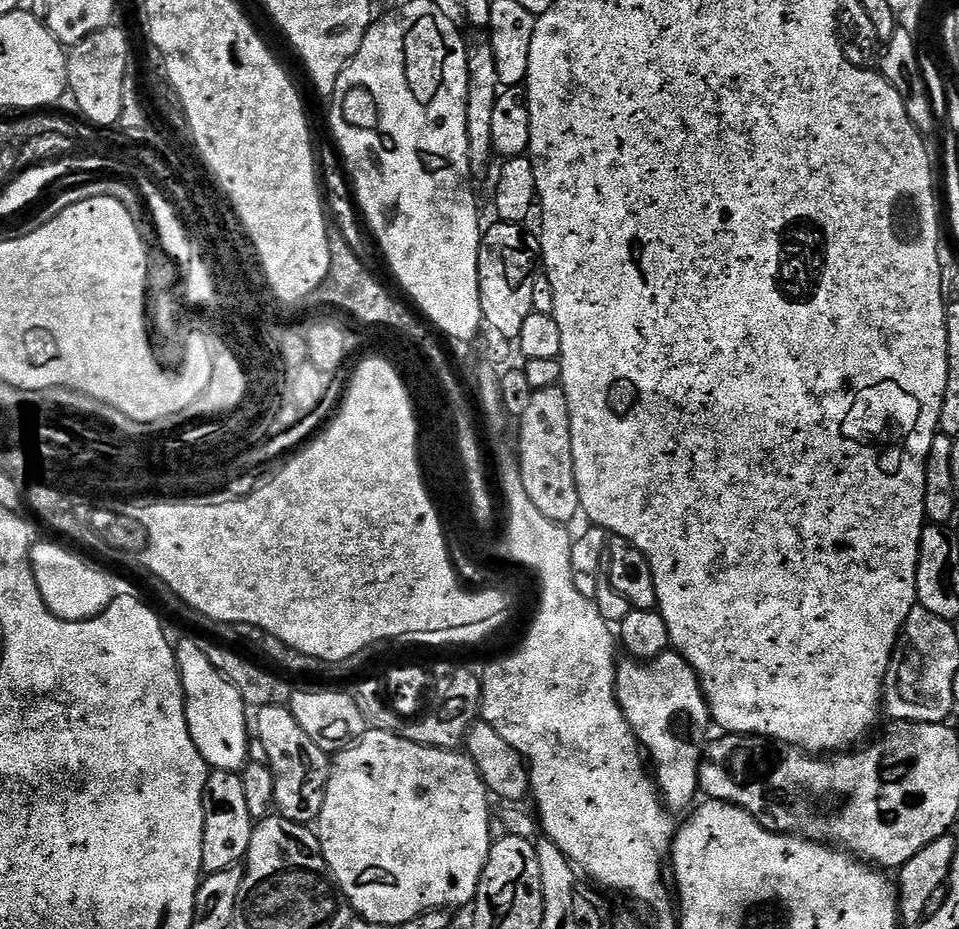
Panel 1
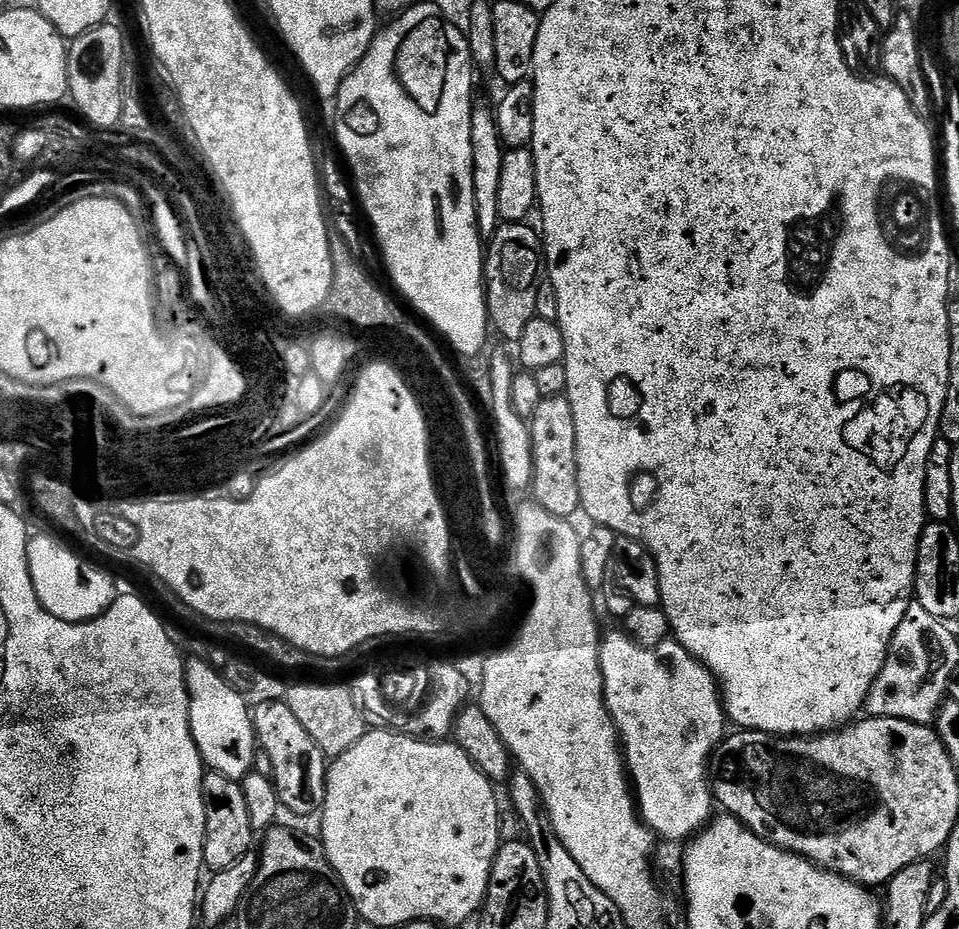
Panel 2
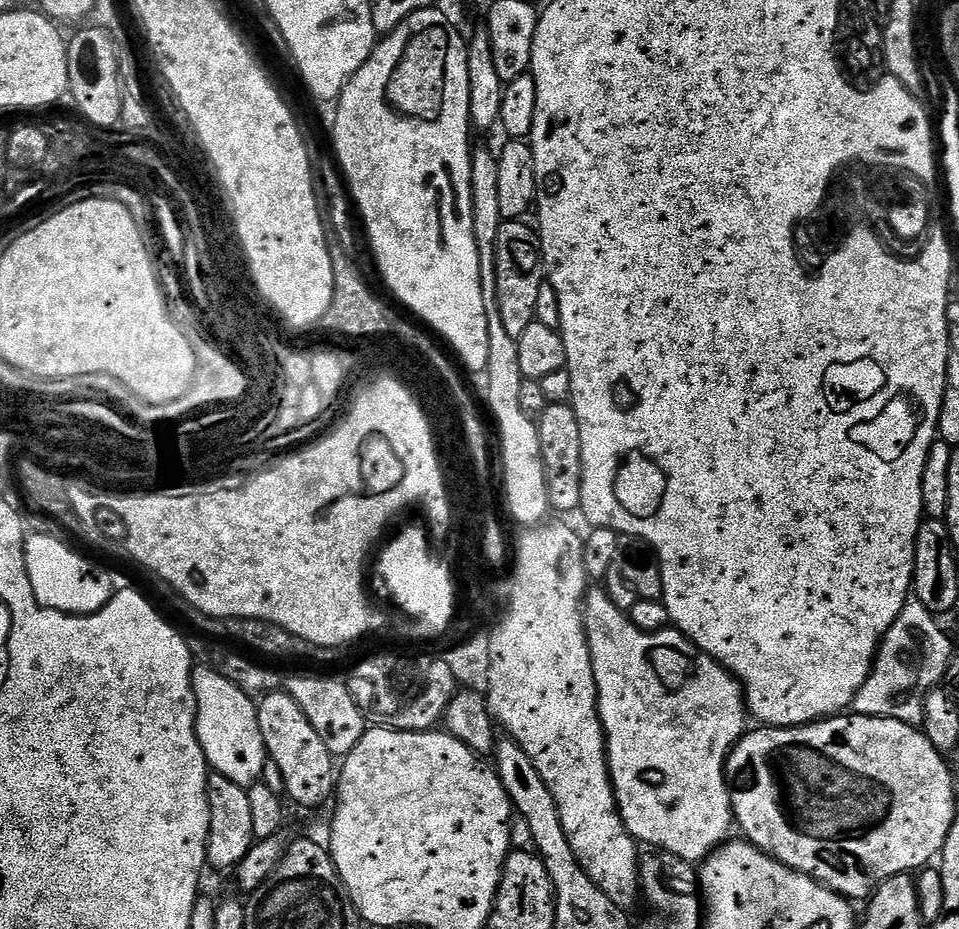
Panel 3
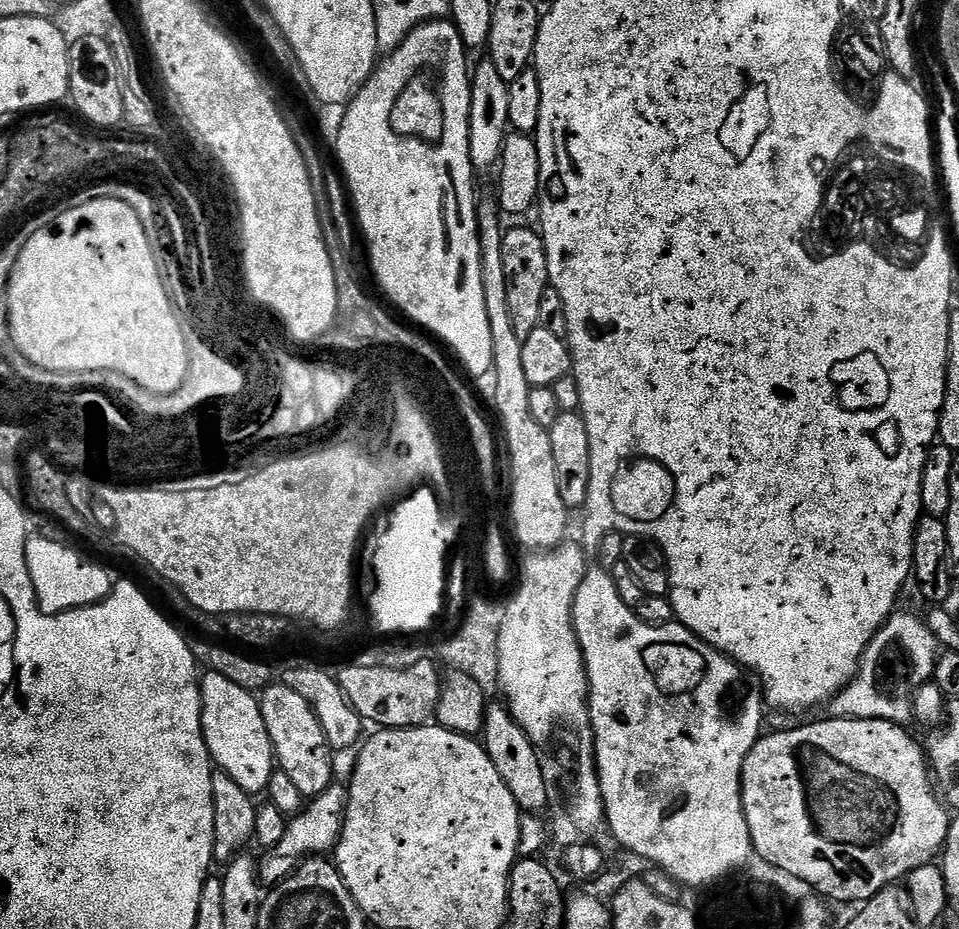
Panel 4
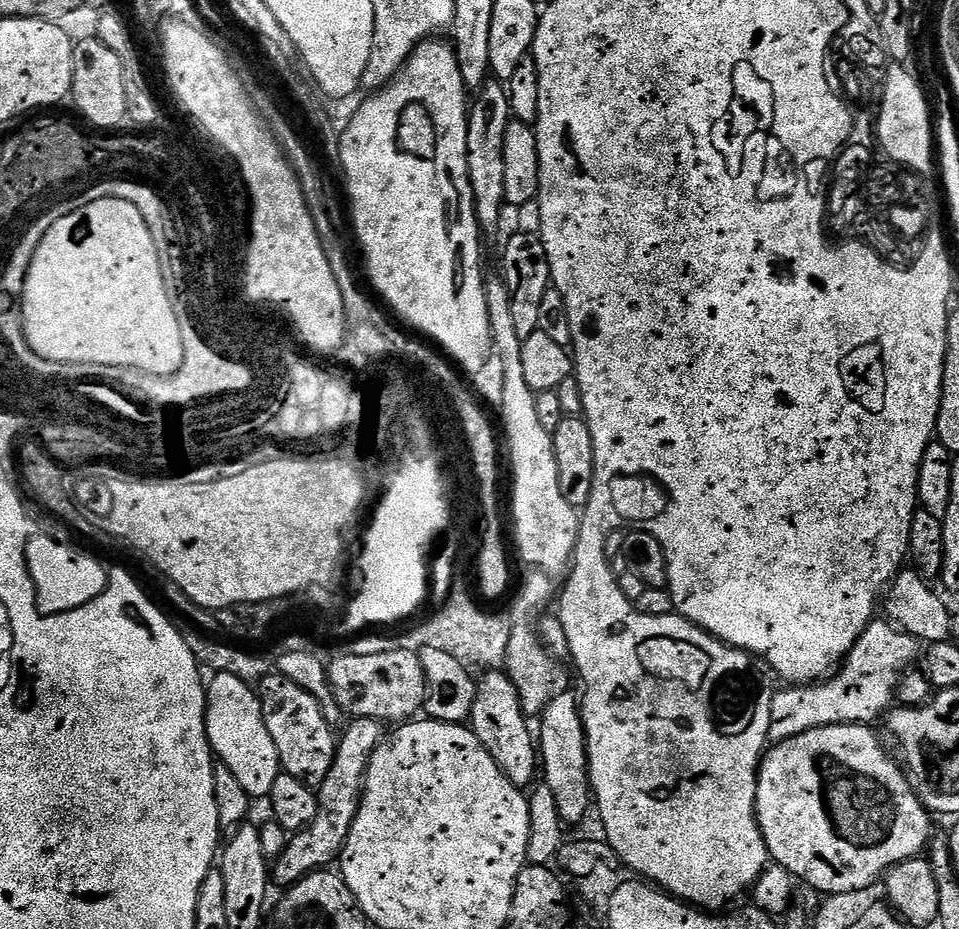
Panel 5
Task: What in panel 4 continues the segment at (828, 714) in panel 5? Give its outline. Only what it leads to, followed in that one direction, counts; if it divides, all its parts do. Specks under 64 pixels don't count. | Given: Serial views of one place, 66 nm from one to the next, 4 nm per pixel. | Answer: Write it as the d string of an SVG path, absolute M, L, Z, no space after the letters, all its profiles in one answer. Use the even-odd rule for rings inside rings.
M897 610L888 617L887 622L874 634L868 649L860 659L860 669L834 699L830 701L831 715L838 720L889 720L891 724L907 725L913 719L912 695L936 674L936 661L942 655L942 646L928 629L927 623L912 612Z

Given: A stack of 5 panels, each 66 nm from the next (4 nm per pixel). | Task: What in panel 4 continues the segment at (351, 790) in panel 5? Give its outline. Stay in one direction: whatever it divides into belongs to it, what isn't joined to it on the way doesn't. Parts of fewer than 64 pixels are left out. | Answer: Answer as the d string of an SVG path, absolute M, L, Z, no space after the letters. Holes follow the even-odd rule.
M334 782L322 794L311 797L301 810L289 819L286 834L282 834L278 844L267 849L263 853L264 857L259 857L259 883L264 886L278 885L303 860L331 853L335 849L336 843L340 841L340 832L344 829L344 806L347 799L347 787L340 782Z

